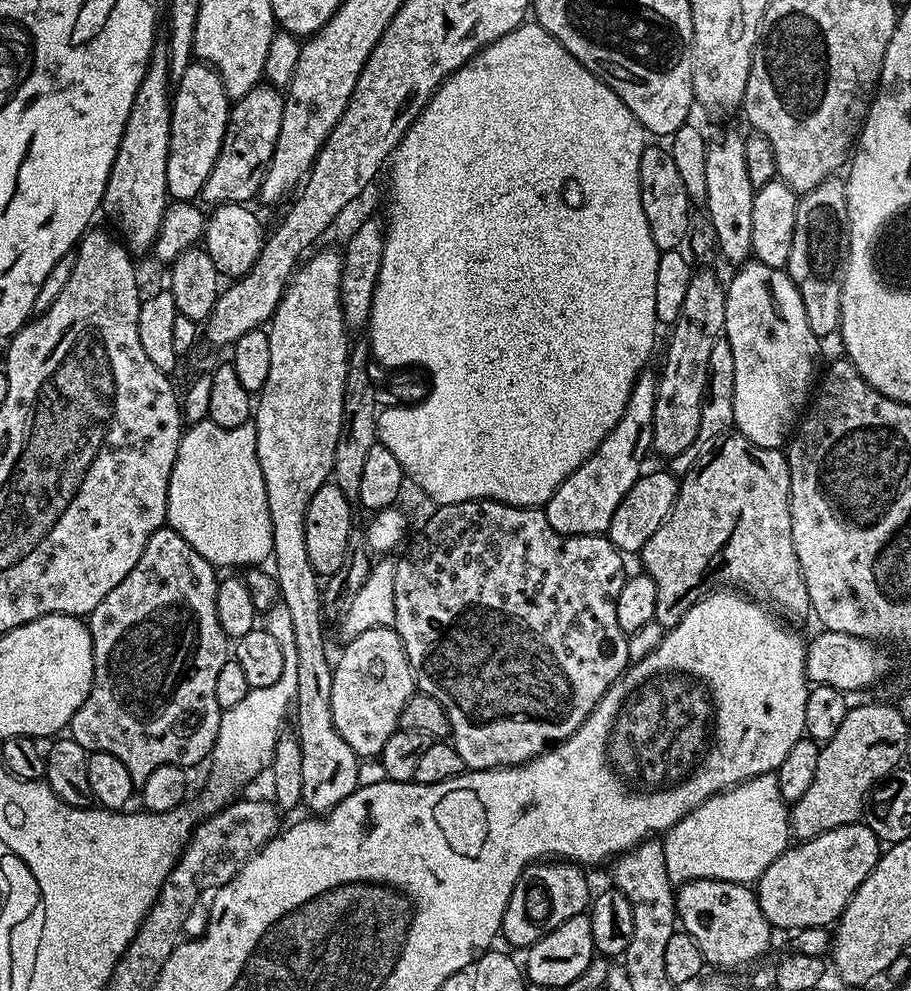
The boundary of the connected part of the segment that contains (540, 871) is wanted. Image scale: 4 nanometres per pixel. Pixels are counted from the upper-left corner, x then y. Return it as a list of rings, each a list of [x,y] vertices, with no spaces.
[[[533,862],[529,864],[518,878],[518,882],[508,899],[502,929],[503,939],[508,939],[514,947],[520,948],[519,950],[526,950],[531,944],[538,942],[538,938],[542,938],[546,934],[550,934],[550,930],[562,926],[562,922],[581,915],[590,904],[588,880],[584,877],[584,872],[583,867],[572,862]]]

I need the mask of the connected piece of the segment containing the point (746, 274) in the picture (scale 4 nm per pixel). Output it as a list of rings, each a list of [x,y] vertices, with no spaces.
[[[752,258],[739,265],[735,272],[737,273],[731,278],[730,282],[727,281],[725,287],[725,324],[723,329],[724,338],[730,342],[730,348],[734,355],[735,418],[733,423],[735,429],[741,432],[744,437],[754,442],[755,445],[762,446],[763,448],[780,448],[791,435],[805,406],[809,403],[816,378],[814,370],[816,368],[816,358],[818,356],[818,344],[820,344],[820,338],[810,330],[809,323],[806,319],[805,306],[802,303],[802,296],[798,293],[797,287],[794,286],[793,280],[789,278],[785,269],[766,266],[765,263],[758,263],[756,259]]]

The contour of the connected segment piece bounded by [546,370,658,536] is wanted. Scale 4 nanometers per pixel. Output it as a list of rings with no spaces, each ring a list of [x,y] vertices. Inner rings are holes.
[[[651,370],[640,373],[626,402],[626,410],[614,426],[614,430],[610,430],[606,438],[602,438],[598,450],[590,454],[590,458],[586,458],[586,462],[582,462],[582,466],[578,466],[578,470],[574,470],[574,474],[570,474],[570,478],[566,478],[566,482],[562,482],[562,486],[558,486],[558,490],[554,490],[554,494],[548,497],[546,511],[550,526],[554,526],[554,530],[558,530],[564,536],[599,536],[607,533],[610,518],[614,518],[614,510],[618,510],[618,502],[626,498],[626,490],[630,490],[630,486],[634,486],[636,479],[642,475],[642,469],[645,467],[644,455],[647,452],[649,454],[653,447],[652,424],[655,422],[657,377],[657,373]]]

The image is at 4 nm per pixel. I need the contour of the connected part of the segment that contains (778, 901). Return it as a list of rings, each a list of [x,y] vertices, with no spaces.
[[[862,822],[838,826],[834,830],[826,830],[826,834],[818,834],[809,840],[793,843],[755,881],[754,891],[760,898],[762,914],[768,919],[773,929],[792,928],[828,928],[835,925],[840,915],[846,910],[850,898],[866,882],[870,870],[874,870],[882,855],[882,841]]]

